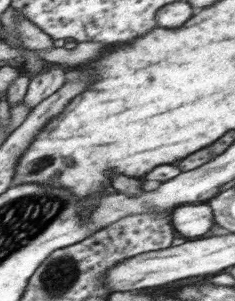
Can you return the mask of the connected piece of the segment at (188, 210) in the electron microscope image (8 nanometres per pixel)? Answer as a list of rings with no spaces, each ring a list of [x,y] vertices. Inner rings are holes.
[[[191,203],[172,208],[167,218],[181,237],[195,239],[211,227],[213,214],[206,203]]]

